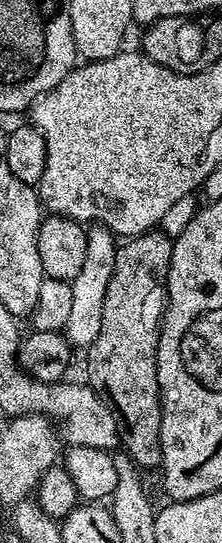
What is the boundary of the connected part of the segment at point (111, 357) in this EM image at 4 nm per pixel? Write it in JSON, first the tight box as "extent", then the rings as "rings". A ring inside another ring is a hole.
{"extent":[85,230,173,460],"rings":[[[150,230],[141,233],[140,236],[134,236],[126,239],[124,243],[118,247],[115,254],[115,266],[111,274],[111,282],[107,282],[107,290],[105,291],[105,301],[103,302],[103,318],[102,325],[99,329],[98,337],[95,338],[92,345],[87,348],[89,357],[85,360],[85,368],[89,371],[87,377],[88,383],[94,389],[102,390],[105,388],[104,395],[107,397],[108,403],[111,405],[114,413],[119,417],[119,444],[123,449],[129,448],[129,452],[137,460],[149,460],[158,455],[159,452],[159,433],[161,431],[161,391],[159,390],[159,382],[157,381],[157,343],[161,337],[161,322],[165,315],[165,305],[167,303],[167,285],[169,283],[169,263],[171,262],[171,254],[173,253],[173,240],[165,237],[161,230]]]}

